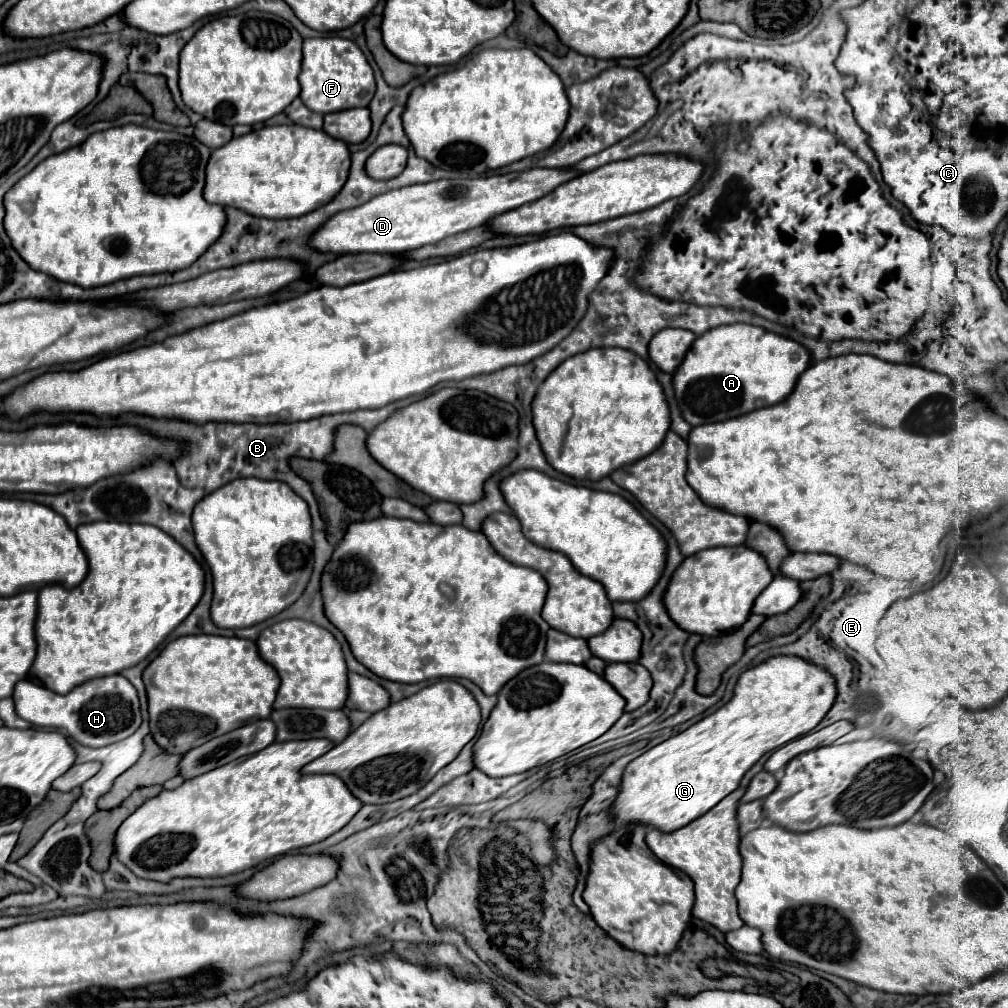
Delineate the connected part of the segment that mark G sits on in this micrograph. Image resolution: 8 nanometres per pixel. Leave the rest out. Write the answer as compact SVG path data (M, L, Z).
M775 656L743 672L735 686L733 698L723 708L689 726L685 732L679 732L677 736L653 746L627 764L621 784L617 786L617 798L611 806L611 818L623 826L645 824L647 828L659 832L675 832L677 828L687 826L731 794L739 786L743 774L763 754L809 734L833 706L835 694L837 690L833 688L833 676L829 676L829 672L821 672L821 668L813 668L813 664L805 664L805 660L797 660L797 656Z

